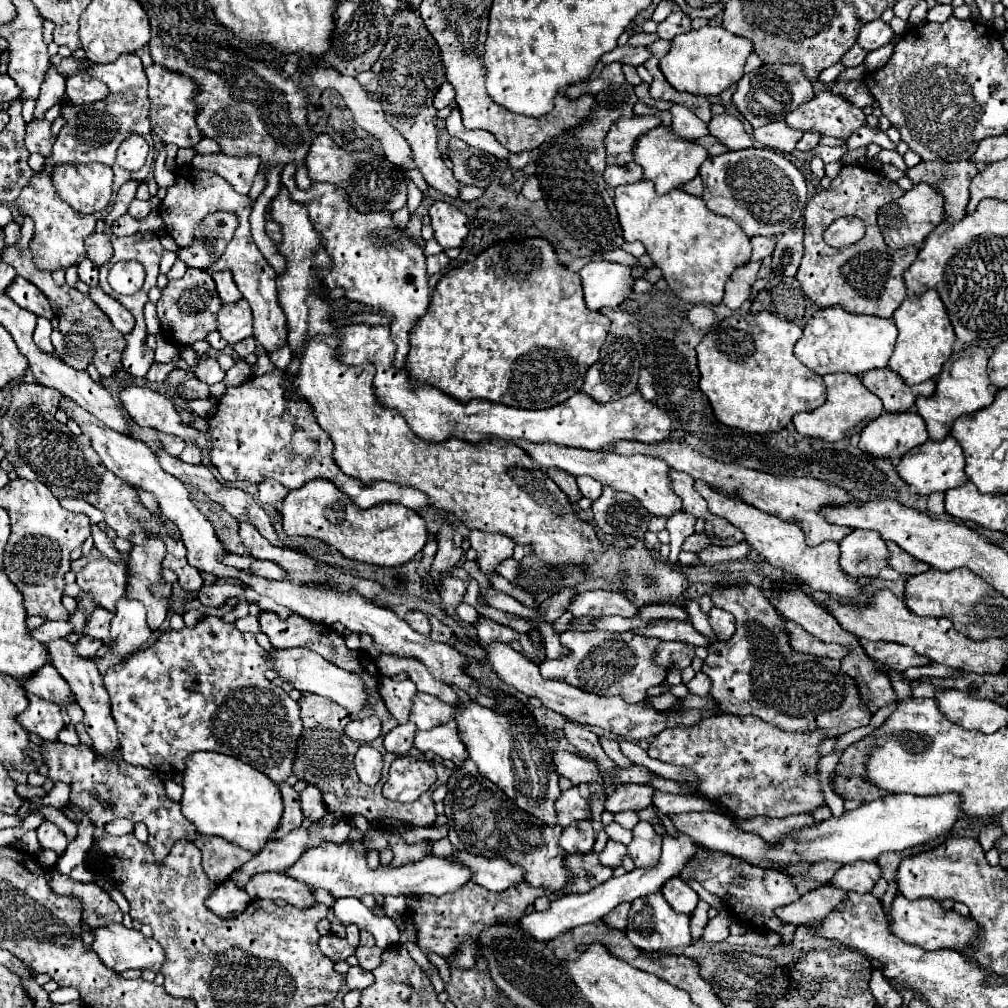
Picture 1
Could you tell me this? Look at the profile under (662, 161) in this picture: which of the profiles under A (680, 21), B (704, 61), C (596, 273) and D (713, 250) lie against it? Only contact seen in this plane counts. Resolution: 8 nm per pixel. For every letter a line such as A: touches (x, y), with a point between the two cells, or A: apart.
A: apart
B: apart
C: apart
D: touches (656, 188)

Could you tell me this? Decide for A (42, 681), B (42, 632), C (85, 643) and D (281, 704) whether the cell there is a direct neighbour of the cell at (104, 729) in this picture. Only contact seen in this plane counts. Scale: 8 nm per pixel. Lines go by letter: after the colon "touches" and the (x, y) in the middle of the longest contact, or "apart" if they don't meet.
A: touches (65, 679)
B: touches (55, 641)
C: touches (78, 654)
D: touches (111, 713)

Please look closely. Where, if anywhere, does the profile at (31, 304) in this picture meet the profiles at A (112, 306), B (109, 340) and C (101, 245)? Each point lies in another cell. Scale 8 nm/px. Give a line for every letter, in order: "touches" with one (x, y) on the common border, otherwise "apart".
A: apart
B: touches (39, 290)
C: apart

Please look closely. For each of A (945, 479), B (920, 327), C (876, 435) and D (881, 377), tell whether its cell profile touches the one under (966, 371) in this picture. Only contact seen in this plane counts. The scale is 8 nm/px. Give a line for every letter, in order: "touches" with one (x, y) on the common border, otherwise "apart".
A: touches (939, 440)
B: touches (942, 366)
C: touches (923, 420)
D: touches (925, 395)

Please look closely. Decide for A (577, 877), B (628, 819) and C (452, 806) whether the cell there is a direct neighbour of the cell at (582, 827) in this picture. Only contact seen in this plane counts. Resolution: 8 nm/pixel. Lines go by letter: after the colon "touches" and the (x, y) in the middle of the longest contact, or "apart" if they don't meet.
A: touches (578, 852)
B: apart
C: touches (559, 841)

